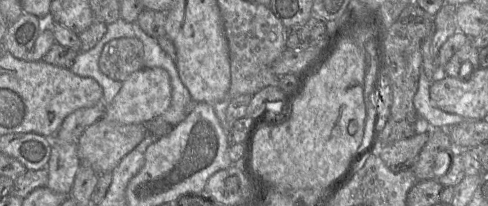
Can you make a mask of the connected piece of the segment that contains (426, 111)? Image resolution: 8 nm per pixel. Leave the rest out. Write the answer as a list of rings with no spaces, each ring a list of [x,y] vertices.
[[[421,64],[421,73],[419,76],[419,81],[418,81],[418,89],[413,98],[413,104],[416,109],[417,114],[418,114],[419,124],[420,124],[421,128],[450,129],[451,127],[458,125],[458,124],[462,123],[463,121],[466,121],[464,118],[462,118],[459,115],[450,114],[450,113],[440,110],[431,102],[431,99],[429,96],[430,84],[431,84],[431,81],[429,81],[428,78],[426,77],[426,75],[423,73],[422,64]]]

